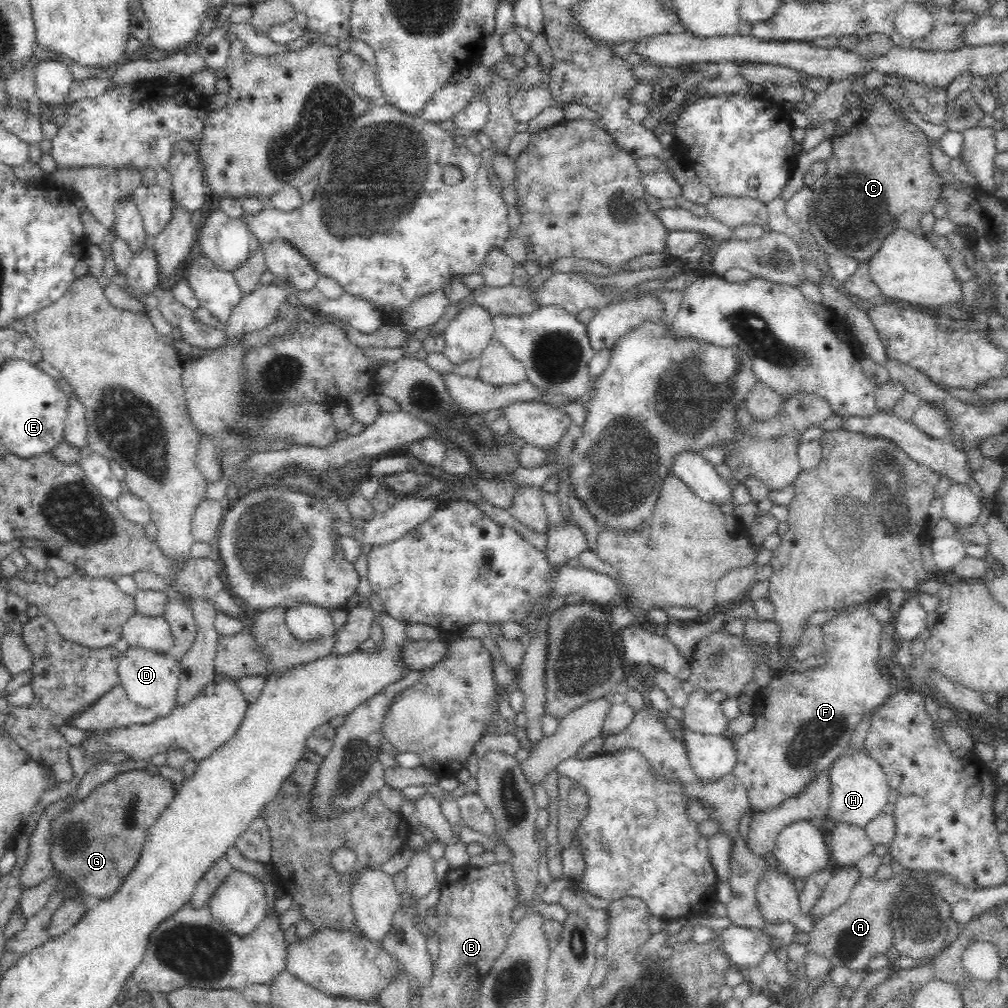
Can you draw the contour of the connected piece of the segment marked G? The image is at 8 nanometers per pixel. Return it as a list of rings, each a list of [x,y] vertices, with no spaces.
[[[144,769],[118,773],[114,778],[103,781],[82,799],[60,808],[50,818],[46,832],[50,866],[55,874],[71,882],[87,896],[98,896],[103,900],[112,898],[136,866],[149,830],[174,795],[173,785],[168,779],[160,774],[149,774]]]

